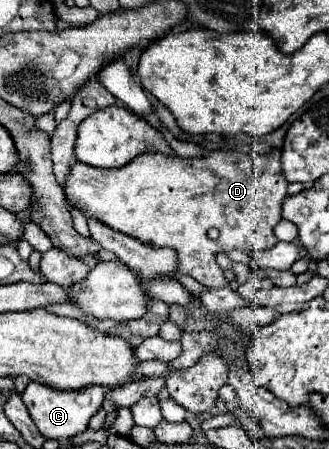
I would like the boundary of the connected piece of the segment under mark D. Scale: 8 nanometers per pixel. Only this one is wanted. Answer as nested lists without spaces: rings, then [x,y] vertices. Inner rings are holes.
[[[202,149],[202,157],[196,159],[164,153],[142,153],[142,157],[136,157],[122,169],[94,169],[92,165],[78,161],[66,177],[64,191],[86,217],[96,217],[112,229],[134,235],[136,239],[152,243],[154,247],[172,247],[178,253],[178,269],[182,273],[194,277],[206,287],[222,287],[222,269],[216,263],[216,253],[242,249],[252,255],[258,251],[268,251],[278,243],[274,227],[282,219],[280,213],[286,197],[286,185],[280,149],[272,149],[266,155],[240,155],[228,149],[214,149],[210,153],[208,149]],[[210,227],[220,231],[220,239],[208,239],[206,231]]]

